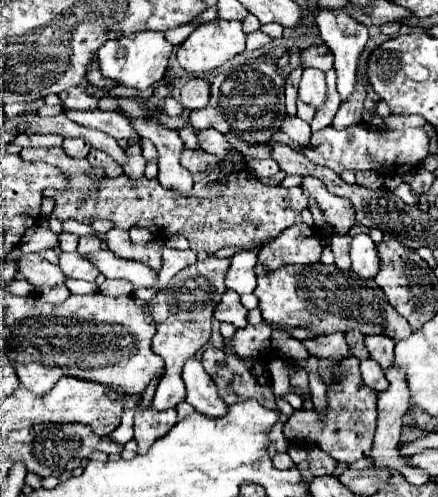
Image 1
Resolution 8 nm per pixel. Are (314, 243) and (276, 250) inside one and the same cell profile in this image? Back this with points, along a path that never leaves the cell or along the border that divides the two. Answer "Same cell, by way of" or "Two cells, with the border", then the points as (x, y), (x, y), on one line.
Same cell, by way of (296, 258)

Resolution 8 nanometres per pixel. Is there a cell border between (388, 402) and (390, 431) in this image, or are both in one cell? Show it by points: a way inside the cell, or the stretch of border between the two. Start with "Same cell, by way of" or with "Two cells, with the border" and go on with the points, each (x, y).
Same cell, by way of (388, 417)

